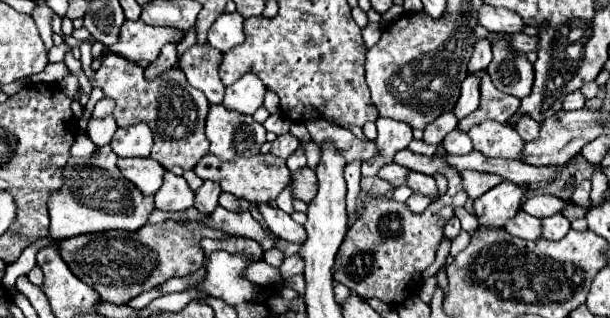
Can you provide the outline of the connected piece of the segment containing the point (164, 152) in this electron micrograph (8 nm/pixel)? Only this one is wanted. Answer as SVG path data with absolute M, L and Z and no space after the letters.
M107 55L103 57L101 67L93 73L91 85L101 87L107 97L115 99L117 107L113 117L119 127L133 123L147 123L151 127L155 137L151 159L161 161L167 171L183 175L185 171L193 169L203 155L209 153L209 139L205 137L209 101L199 89L193 89L187 83L187 77L181 73L181 69L169 69L155 81L147 81L143 69L133 61L119 59L119 55Z

